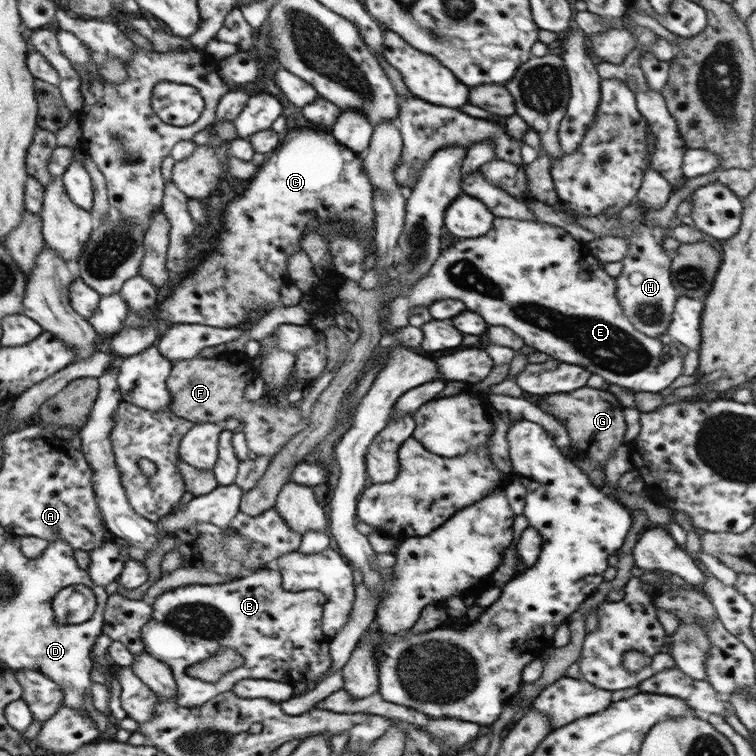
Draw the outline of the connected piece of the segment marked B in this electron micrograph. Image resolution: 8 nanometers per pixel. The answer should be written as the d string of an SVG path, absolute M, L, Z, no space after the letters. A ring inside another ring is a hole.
M264 568L246 577L238 577L218 585L184 585L167 590L153 601L150 621L141 630L145 650L154 658L168 663L177 682L177 703L184 708L202 706L226 691L242 679L278 680L294 686L297 682L316 683L331 668L332 657L328 637L322 630L322 612L325 596L320 589L288 591L282 588L279 571ZM233 648L245 657L244 668L237 672L225 672L216 682L206 682L190 676L188 668L214 656L220 650Z

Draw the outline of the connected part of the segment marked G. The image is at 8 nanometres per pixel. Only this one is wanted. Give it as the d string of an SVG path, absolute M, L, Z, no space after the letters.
M583 386L570 393L546 395L545 400L550 406L550 415L568 429L571 444L576 452L584 452L586 458L600 467L604 468L610 454L625 443L627 424L623 414L624 408L606 387L596 389Z

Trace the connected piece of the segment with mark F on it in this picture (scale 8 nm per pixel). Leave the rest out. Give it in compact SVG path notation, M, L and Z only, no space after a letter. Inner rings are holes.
M196 357L192 360L174 362L171 374L167 379L169 390L170 407L169 410L180 418L184 418L194 423L223 423L228 418L240 420L240 430L244 433L247 445L257 456L274 456L297 432L304 430L308 426L310 418L302 418L300 410L293 405L287 408L280 404L271 405L269 402L257 400L249 402L245 399L244 389L253 382L258 375L256 369L249 362L234 363L231 360L210 359Z

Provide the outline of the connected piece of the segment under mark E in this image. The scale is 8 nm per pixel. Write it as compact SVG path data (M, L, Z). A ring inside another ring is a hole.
M495 217L491 229L478 238L467 239L454 239L452 245L446 247L441 251L438 260L432 265L432 268L428 271L426 276L423 276L412 288L407 296L398 296L391 302L391 311L389 312L389 326L387 328L381 328L381 334L388 333L388 330L397 330L409 324L409 314L412 307L415 306L430 306L433 302L441 301L446 298L454 298L454 300L462 300L466 304L468 310L472 312L478 312L490 326L504 326L508 328L512 333L520 336L524 340L526 346L530 346L536 349L537 352L548 354L551 359L564 362L566 364L572 364L580 366L591 375L600 375L608 384L614 384L622 386L629 390L648 393L660 393L660 391L666 387L670 387L676 378L680 376L680 372L683 371L681 365L682 360L678 360L678 357L669 358L668 362L665 362L665 358L669 353L669 350L664 346L660 339L650 338L633 328L631 322L624 314L623 308L619 305L618 299L615 297L616 283L615 278L606 274L605 263L599 261L595 255L579 240L575 240L570 233L561 227L543 223L541 221L534 222L533 220L524 220L520 218L504 218Z

